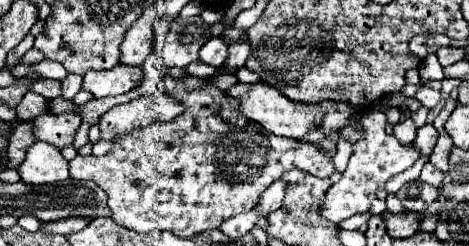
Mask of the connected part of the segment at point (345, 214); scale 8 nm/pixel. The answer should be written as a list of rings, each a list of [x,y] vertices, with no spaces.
[[[369,110],[361,116],[361,122],[363,122],[363,128],[365,128],[365,138],[353,146],[353,154],[349,158],[349,164],[347,164],[345,172],[341,174],[341,180],[335,182],[325,192],[325,200],[319,204],[319,214],[333,224],[337,224],[345,218],[351,218],[355,214],[367,212],[371,202],[377,198],[375,196],[377,188],[385,186],[385,182],[391,176],[395,176],[395,174],[407,170],[409,166],[413,166],[419,158],[419,154],[415,152],[413,146],[407,148],[407,146],[399,144],[399,140],[395,136],[385,134],[385,126],[387,126],[385,112]]]

